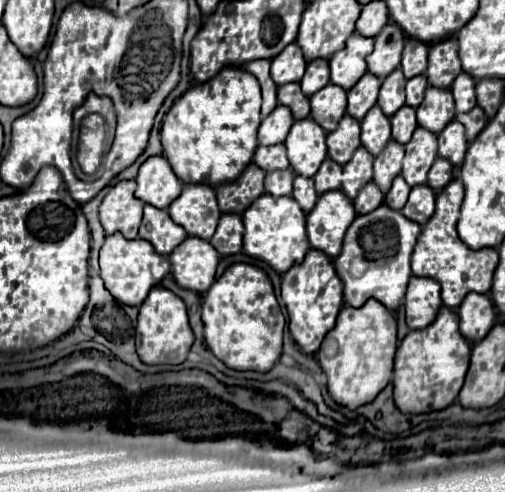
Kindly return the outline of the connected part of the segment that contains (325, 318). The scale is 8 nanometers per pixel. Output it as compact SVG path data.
M309 250L301 264L295 264L283 274L281 298L289 314L289 332L305 354L315 354L325 334L335 326L337 314L343 308L343 282L337 272L333 274L333 262L321 250Z

